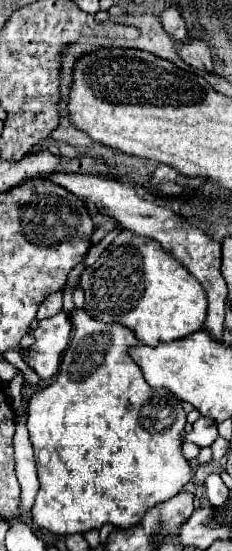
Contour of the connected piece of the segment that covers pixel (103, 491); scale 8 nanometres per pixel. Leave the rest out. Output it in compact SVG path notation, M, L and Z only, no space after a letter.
M74 309L70 313L70 319L74 325L74 339L70 341L68 353L64 353L64 357L62 357L58 377L48 387L34 393L28 401L26 425L28 425L30 441L34 445L34 459L36 459L38 479L40 479L40 491L38 491L36 503L32 507L32 519L38 527L44 527L56 535L86 533L90 529L100 529L104 523L112 523L120 529L128 529L128 527L136 525L152 505L162 503L166 499L172 499L176 493L180 493L184 489L186 483L192 481L192 475L190 475L192 467L190 467L190 461L182 455L182 439L180 439L180 433L186 425L186 411L182 409L180 399L176 395L168 393L168 389L152 389L144 381L140 367L132 361L132 357L128 353L130 347L140 343L140 341L136 341L136 335L130 329L124 329L124 325L104 325L102 321L88 317L82 309Z

